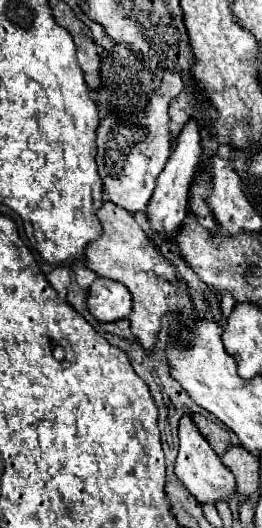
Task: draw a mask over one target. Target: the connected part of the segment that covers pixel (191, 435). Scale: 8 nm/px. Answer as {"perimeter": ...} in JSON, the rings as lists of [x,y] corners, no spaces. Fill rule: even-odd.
{"perimeter":[[[184,414],[180,418],[180,428],[178,428],[178,438],[180,438],[180,450],[178,450],[178,458],[176,458],[176,466],[174,466],[174,474],[178,476],[178,480],[190,490],[190,494],[194,494],[194,498],[198,502],[210,502],[216,504],[218,500],[228,500],[228,496],[232,496],[232,490],[236,488],[234,484],[234,476],[232,472],[220,462],[220,458],[216,456],[216,452],[210,448],[210,444],[206,442],[206,438],[198,432],[196,424],[192,422],[190,414]]]}

